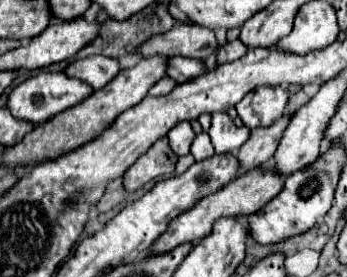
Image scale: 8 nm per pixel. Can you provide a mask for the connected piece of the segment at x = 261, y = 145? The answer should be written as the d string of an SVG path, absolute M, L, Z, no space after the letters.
M284 115L282 121L276 121L270 129L252 129L250 131L250 139L240 147L240 151L236 155L238 165L240 165L238 175L258 169L274 157L278 141L280 141L288 121L290 121L288 115Z

